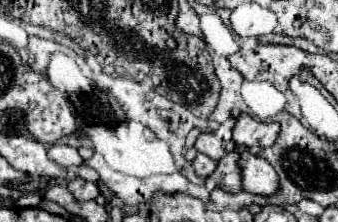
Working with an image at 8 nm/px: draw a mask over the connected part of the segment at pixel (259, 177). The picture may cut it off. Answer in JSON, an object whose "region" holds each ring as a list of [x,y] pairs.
{"region":[[[243,154],[245,158],[245,168],[241,170],[241,180],[243,180],[243,190],[261,194],[261,196],[271,196],[279,188],[279,176],[273,170],[273,166],[253,154]]]}

